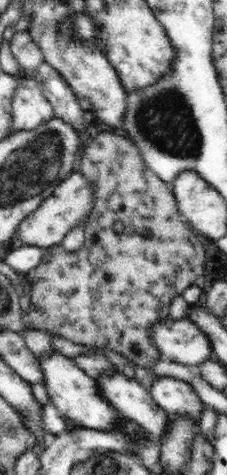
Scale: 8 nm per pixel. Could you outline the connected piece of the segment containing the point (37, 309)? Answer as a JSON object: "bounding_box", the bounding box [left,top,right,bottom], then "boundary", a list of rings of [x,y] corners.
{"bounding_box":[22,132,207,368],"boundary":[[[101,132],[97,134],[82,153],[83,162],[81,163],[80,171],[85,176],[85,179],[89,181],[89,184],[93,186],[93,192],[95,192],[95,205],[93,205],[93,210],[90,214],[91,219],[89,219],[89,223],[85,229],[85,243],[75,252],[55,246],[44,248],[41,263],[34,270],[27,273],[30,276],[31,284],[31,293],[29,293],[31,307],[22,317],[22,326],[28,327],[28,329],[36,329],[37,331],[59,335],[59,337],[63,337],[63,339],[67,339],[67,341],[71,341],[75,345],[84,345],[91,349],[113,350],[125,357],[125,359],[128,359],[128,361],[134,363],[134,365],[149,368],[157,359],[162,358],[161,352],[157,350],[157,346],[149,338],[149,327],[153,323],[157,323],[157,321],[165,321],[165,319],[170,318],[170,305],[173,299],[181,296],[187,287],[193,285],[193,282],[199,275],[204,275],[203,269],[207,258],[206,249],[201,244],[199,235],[185,223],[182,215],[177,210],[173,185],[163,182],[153,171],[146,168],[137,146],[123,135],[122,132]]]}

